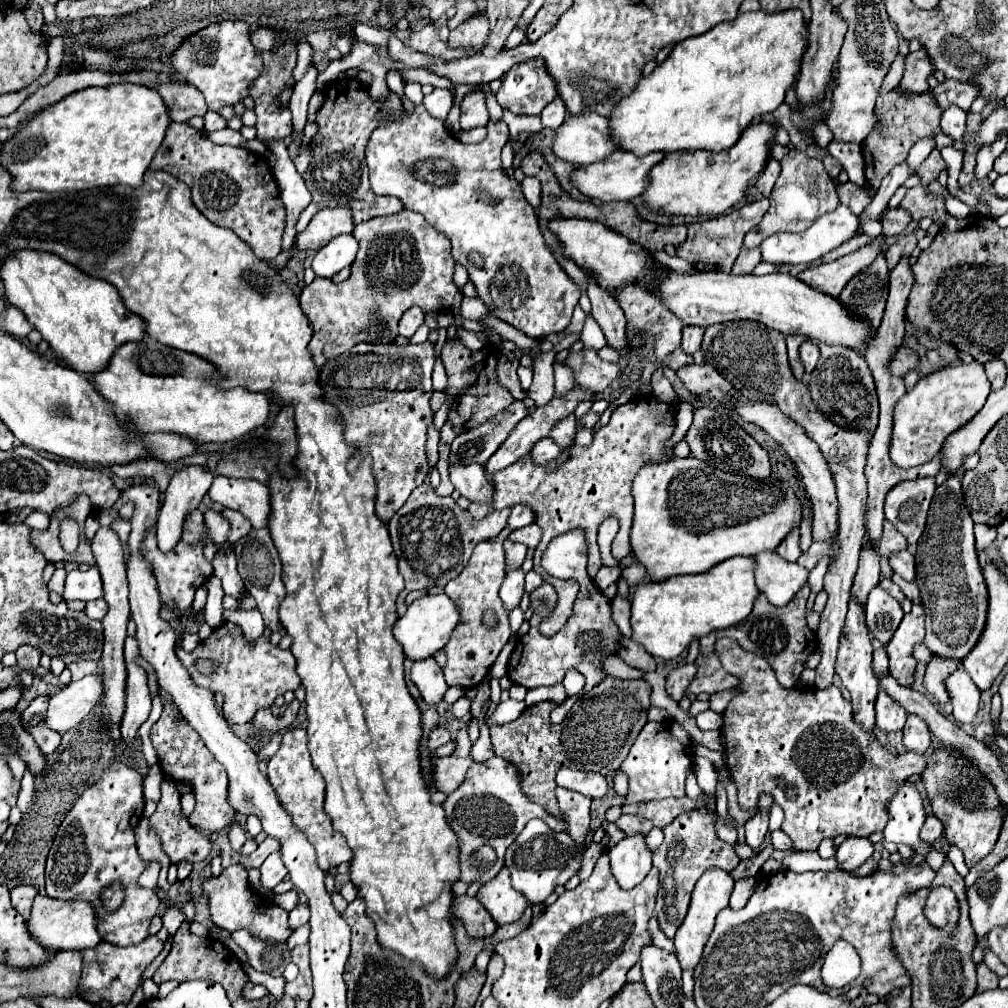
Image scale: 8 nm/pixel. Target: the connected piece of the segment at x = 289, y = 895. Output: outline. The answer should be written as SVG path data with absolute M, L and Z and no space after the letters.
M290 890L290 892L284 892L284 894L276 894L274 902L278 906L282 906L286 912L290 912L298 904L298 894L296 894L296 890Z

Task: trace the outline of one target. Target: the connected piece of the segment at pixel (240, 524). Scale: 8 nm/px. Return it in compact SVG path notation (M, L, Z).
M224 510L222 512L228 520L230 520L230 524L232 524L232 534L228 536L228 542L230 544L236 544L240 538L244 538L246 536L246 532L250 532L250 524L248 524L248 520L240 514L240 512L234 512L234 510Z

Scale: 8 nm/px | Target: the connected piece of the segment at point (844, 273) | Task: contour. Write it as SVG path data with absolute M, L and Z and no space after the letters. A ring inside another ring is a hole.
M882 234L848 256L842 256L828 264L818 264L818 266L806 268L804 272L798 274L798 278L816 290L838 296L842 292L842 288L852 280L852 276L856 276L860 270L868 268L876 260L878 254L886 254L886 236L882 236Z

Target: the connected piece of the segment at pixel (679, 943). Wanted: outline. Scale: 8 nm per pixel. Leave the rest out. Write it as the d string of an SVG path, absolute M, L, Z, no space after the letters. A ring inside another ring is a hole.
M710 868L702 874L702 878L696 882L696 888L692 892L692 902L690 902L690 908L688 908L688 914L682 922L682 926L678 928L676 936L674 936L674 948L676 948L676 956L680 960L680 966L684 970L682 974L682 988L684 988L684 994L692 994L692 988L694 988L694 982L692 982L692 968L698 964L700 956L702 956L702 948L714 928L714 920L716 920L716 914L728 906L728 900L730 900L730 894L732 894L732 886L734 886L734 880L730 876L730 872L726 870L720 870L720 868Z

